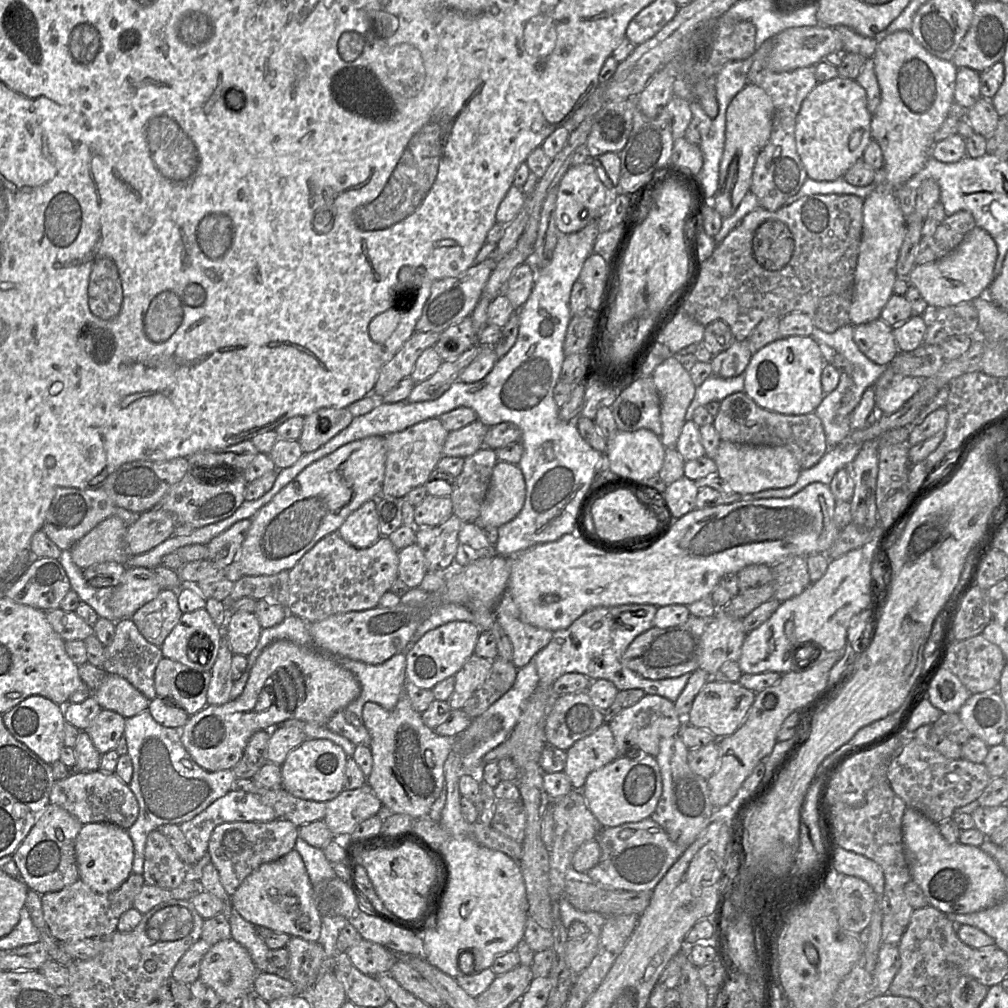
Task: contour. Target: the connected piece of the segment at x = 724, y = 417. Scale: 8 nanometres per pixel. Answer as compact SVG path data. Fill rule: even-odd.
M744 391L733 393L721 401L712 424L721 440L739 444L786 447L793 453L802 470L814 466L828 450L822 422L814 412L785 415L769 411L757 405Z

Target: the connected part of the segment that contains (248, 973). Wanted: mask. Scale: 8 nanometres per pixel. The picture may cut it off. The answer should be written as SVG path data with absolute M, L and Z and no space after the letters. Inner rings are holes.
M229 938L210 947L200 963L198 979L211 987L220 997L221 1002L237 1003L248 993L254 993L254 981L258 973L248 950Z

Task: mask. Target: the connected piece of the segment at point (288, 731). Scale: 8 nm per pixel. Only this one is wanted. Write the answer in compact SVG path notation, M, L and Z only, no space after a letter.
M295 726L273 728L268 742L267 763L281 765L288 753L307 739Z

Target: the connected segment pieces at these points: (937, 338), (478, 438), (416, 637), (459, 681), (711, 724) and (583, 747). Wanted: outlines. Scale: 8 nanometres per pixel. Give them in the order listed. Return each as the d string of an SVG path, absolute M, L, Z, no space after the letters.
M972 301L948 307L928 305L921 316L926 325L924 345L940 345L953 335L978 336L978 312Z
M476 420L459 430L449 432L443 447L443 456L466 458L473 455L483 447L489 428Z
M455 603L442 604L418 626L408 644L407 649L417 643L428 631L452 621L466 621L475 623L475 617L464 605Z
M473 654L454 675L454 692L447 701L452 710L460 710L473 693L485 682L492 667L492 661Z
M710 678L695 697L687 724L712 733L716 739L732 735L745 720L756 693L738 682L718 682Z
M604 723L591 735L576 741L567 751L564 773L573 789L581 791L592 772L619 757L609 724Z

